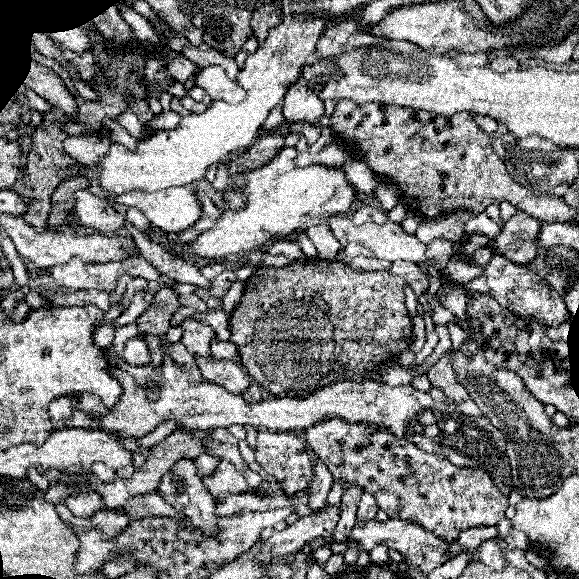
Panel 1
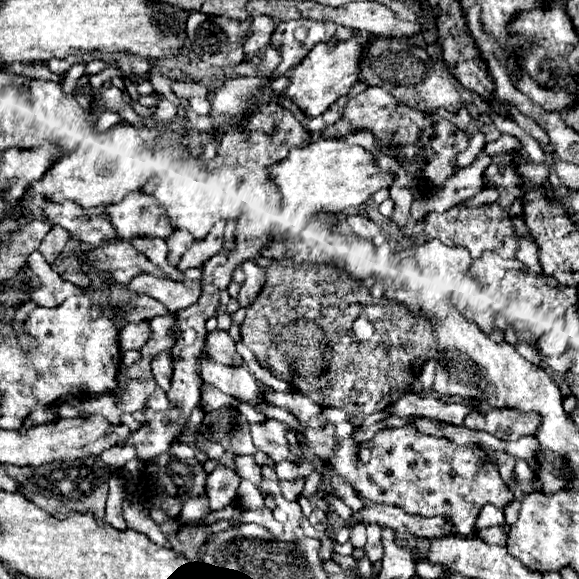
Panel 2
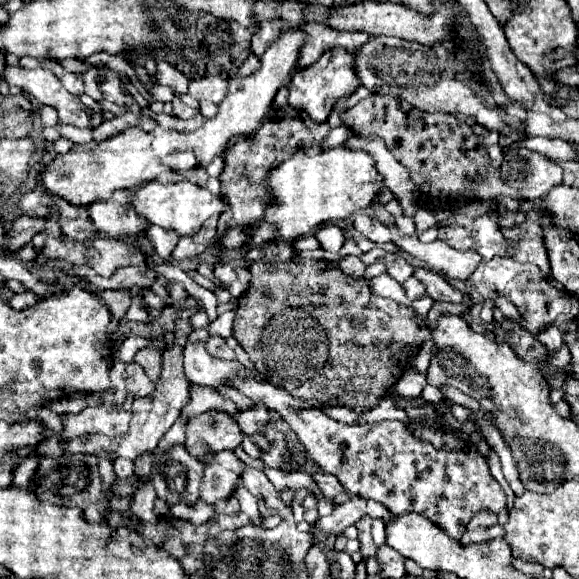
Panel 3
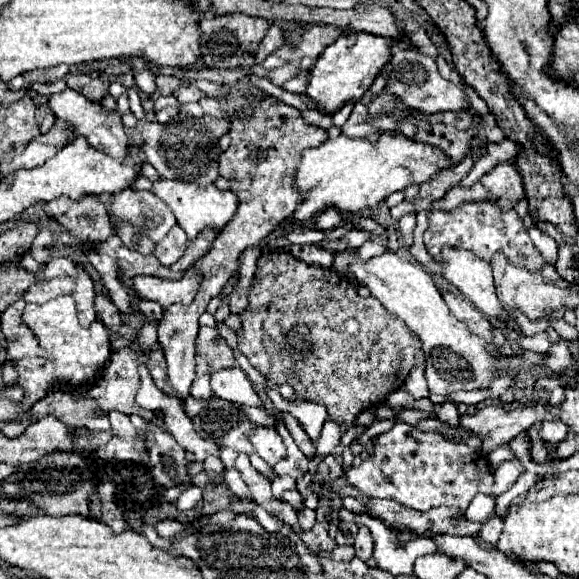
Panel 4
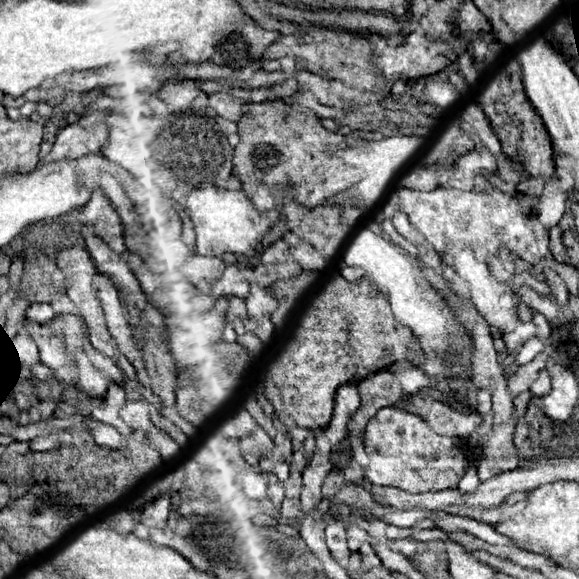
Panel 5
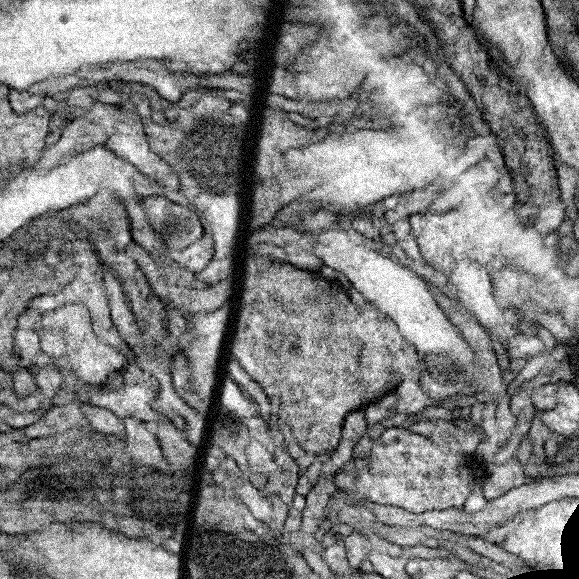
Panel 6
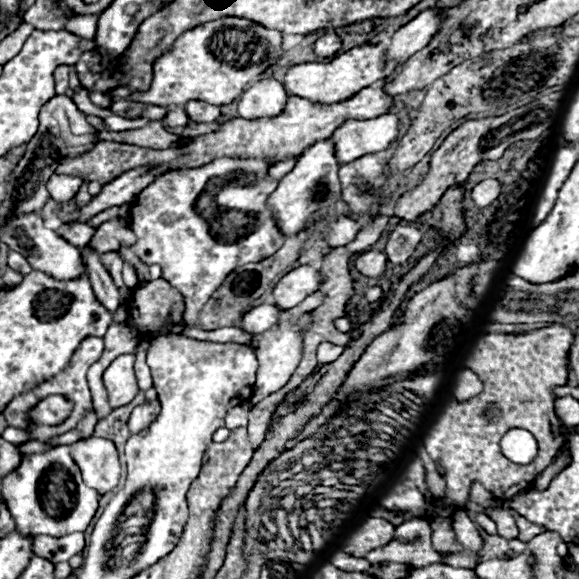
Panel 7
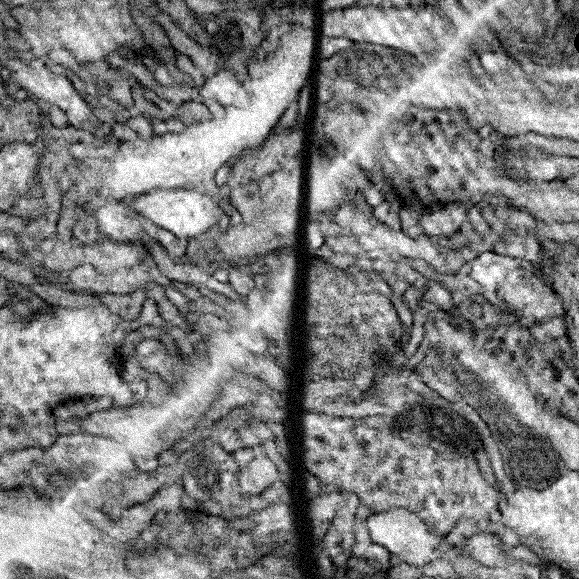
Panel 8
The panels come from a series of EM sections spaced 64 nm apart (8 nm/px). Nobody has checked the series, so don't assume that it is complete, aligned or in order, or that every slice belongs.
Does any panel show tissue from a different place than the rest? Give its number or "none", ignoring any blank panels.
7

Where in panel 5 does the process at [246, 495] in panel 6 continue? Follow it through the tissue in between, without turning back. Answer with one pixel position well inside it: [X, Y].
[255, 483]

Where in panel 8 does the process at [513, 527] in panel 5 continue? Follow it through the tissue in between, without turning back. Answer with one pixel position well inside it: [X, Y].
[562, 524]

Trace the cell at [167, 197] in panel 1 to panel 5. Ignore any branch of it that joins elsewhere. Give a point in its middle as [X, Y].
[227, 221]

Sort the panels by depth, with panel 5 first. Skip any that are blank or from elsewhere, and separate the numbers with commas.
5, 6, 4, 2, 3, 8, 1

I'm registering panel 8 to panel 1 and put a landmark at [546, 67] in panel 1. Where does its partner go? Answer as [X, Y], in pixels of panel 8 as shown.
[537, 62]

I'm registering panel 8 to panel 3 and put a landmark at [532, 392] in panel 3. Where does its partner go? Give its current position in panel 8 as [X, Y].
[521, 387]

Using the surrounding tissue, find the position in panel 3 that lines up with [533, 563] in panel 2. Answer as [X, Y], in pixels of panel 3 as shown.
[524, 559]

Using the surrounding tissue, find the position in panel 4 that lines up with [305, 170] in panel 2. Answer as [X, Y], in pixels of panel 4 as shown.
[314, 173]

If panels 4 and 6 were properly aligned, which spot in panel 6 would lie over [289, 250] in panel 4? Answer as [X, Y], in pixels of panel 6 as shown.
[273, 252]

